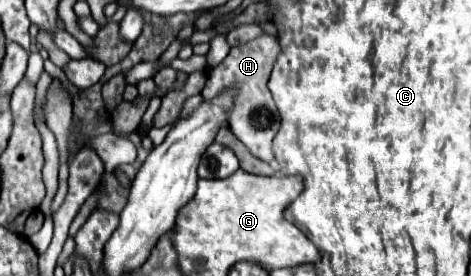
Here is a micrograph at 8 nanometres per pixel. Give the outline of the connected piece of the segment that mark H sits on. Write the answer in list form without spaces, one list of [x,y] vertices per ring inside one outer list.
[[[262,35],[254,41],[248,41],[246,45],[238,45],[234,49],[230,49],[226,59],[218,67],[208,71],[206,87],[202,91],[202,97],[210,99],[210,97],[216,97],[226,87],[238,87],[236,105],[234,105],[234,111],[230,113],[228,125],[234,131],[234,135],[252,151],[252,155],[256,155],[268,163],[272,163],[272,159],[274,159],[272,139],[278,133],[280,115],[278,115],[278,109],[274,105],[274,99],[272,99],[266,83],[268,83],[268,77],[270,77],[270,71],[272,71],[272,65],[276,61],[278,53],[280,53],[280,45],[272,35]]]

